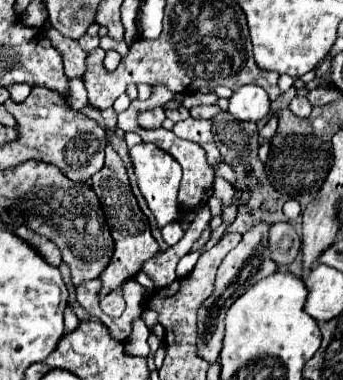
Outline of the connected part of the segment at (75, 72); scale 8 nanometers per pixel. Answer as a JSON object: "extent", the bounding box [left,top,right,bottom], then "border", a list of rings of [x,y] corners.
{"extent":[45,20,87,78],"border":[[[49,20],[45,22],[45,28],[47,28],[47,34],[49,34],[53,46],[55,46],[55,48],[61,52],[61,56],[63,56],[63,64],[65,64],[65,74],[67,74],[67,78],[83,78],[87,54],[81,50],[79,42],[61,36],[61,34],[49,24]]]}

